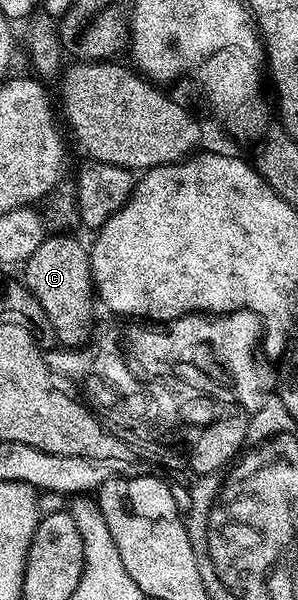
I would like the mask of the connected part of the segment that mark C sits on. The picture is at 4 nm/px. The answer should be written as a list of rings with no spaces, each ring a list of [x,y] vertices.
[[[48,236],[23,265],[23,282],[47,313],[62,348],[84,348],[90,342],[95,311],[95,288],[88,248],[73,237]]]

